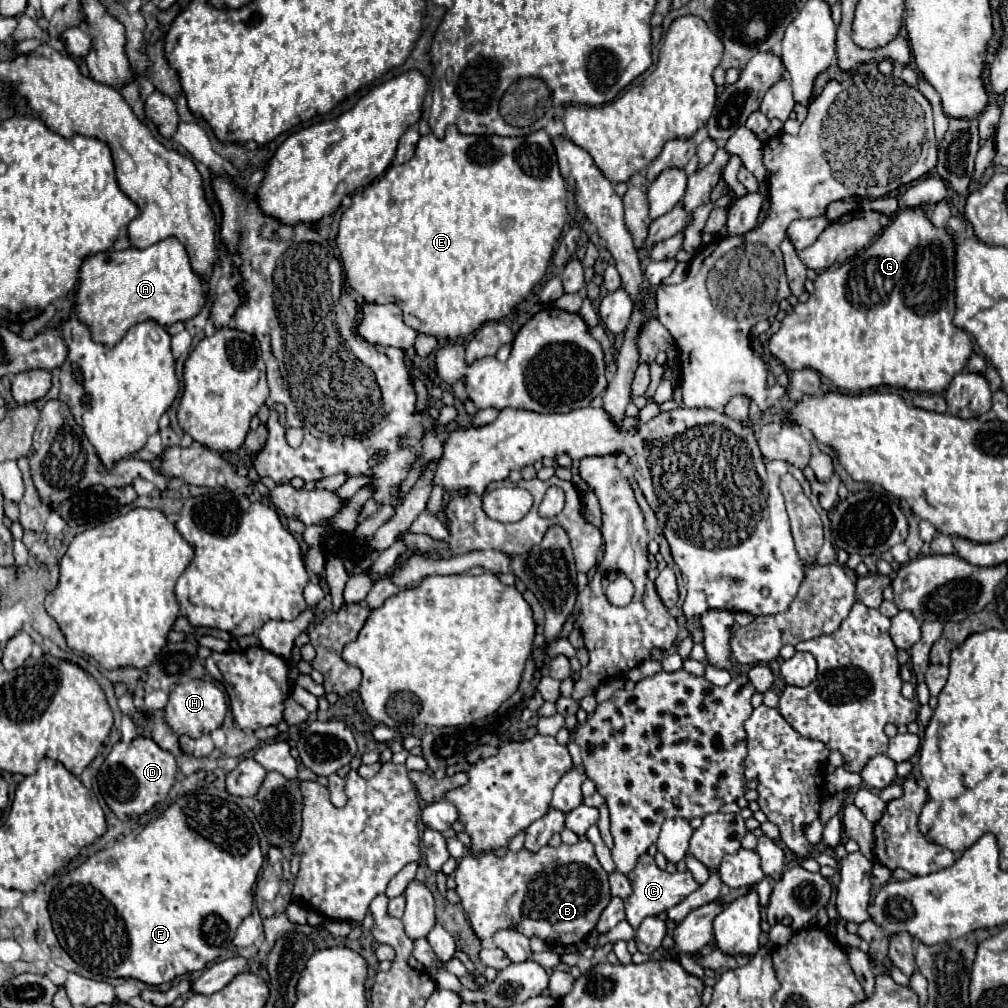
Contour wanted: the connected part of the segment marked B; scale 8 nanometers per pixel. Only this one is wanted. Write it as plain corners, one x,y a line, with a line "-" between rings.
580,840
578,844
560,844
560,846
546,846
538,852
526,852
526,848
512,852
506,850
504,856
496,856
496,850
472,854
468,852
454,872
456,876
456,894
462,900
462,908
468,914
470,926
478,940
488,940
494,936
494,932
500,932
502,928
514,928
522,932
526,938
538,936
550,946
562,946
570,948
574,944
580,944
590,936
590,932
596,928
598,918
602,910
610,902
610,886
608,886
608,874
604,868
600,868
600,862
594,852
594,844
588,840

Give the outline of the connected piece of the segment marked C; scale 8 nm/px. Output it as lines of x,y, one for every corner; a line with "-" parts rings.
642,854
638,858
638,864
628,874
628,880
632,884
632,896
628,896
624,900
624,904
626,904
626,920
630,922
632,928
638,928
644,918
658,916
660,912
666,912
668,908
680,904
688,894
692,894
694,890
700,888
700,884
694,880
690,870
670,874
666,870
660,870
654,862
654,856
650,856
650,854

